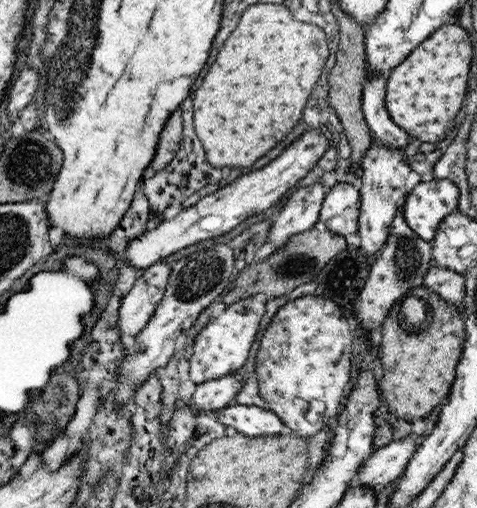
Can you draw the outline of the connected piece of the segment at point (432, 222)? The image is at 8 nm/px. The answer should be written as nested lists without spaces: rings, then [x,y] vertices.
[[[433,179],[416,184],[407,194],[403,217],[419,238],[433,240],[441,221],[458,208],[459,187],[451,179]]]

